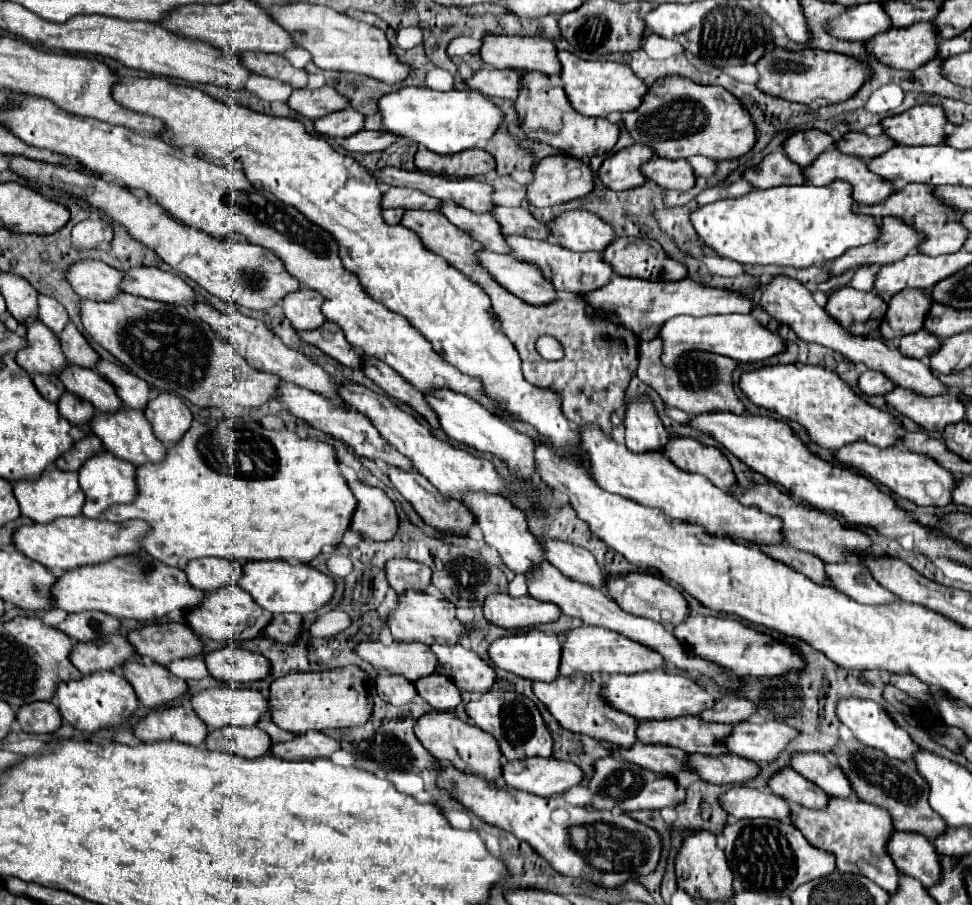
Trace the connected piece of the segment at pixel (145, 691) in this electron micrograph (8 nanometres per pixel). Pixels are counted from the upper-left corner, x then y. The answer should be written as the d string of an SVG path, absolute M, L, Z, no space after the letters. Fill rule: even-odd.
M126 661L122 671L144 707L162 709L188 693L188 683L158 663Z

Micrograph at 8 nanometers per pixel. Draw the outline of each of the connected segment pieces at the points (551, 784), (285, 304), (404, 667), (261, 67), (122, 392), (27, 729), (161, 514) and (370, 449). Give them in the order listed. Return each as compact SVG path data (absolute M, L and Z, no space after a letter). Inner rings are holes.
M532 757L524 761L504 763L502 781L514 789L528 791L540 797L562 795L564 791L580 785L584 779L580 767L554 757Z
M308 287L292 291L292 295L284 295L282 299L282 311L294 329L320 327L326 319L320 313L320 305L322 305L322 295Z
M380 641L360 643L356 653L374 665L380 673L404 675L408 681L416 681L422 675L436 673L436 655L430 651L428 645L422 643L392 643L382 645Z
M242 53L240 55L242 65L256 75L264 75L264 77L272 77L278 79L282 83L288 83L294 89L302 89L306 87L306 71L304 69L296 69L292 67L282 55L274 55L274 53Z
M100 361L96 371L112 383L112 387L116 389L118 397L122 399L122 403L130 409L140 409L144 411L144 407L148 405L148 399L150 399L150 385L136 377L134 373L122 369L120 365L112 363L112 361Z
M36 701L20 707L16 719L24 733L56 733L62 725L62 715L52 701Z
M252 419L192 425L180 443L170 445L162 463L146 463L136 469L136 483L136 503L110 507L104 515L114 523L130 519L148 521L152 531L142 539L144 551L176 569L184 569L188 561L200 557L240 559L242 563L264 559L310 563L322 547L338 547L342 543L358 507L358 501L338 467L334 445L302 439L292 431L268 431Z
M284 383L280 385L280 401L284 401L290 409L290 413L298 419L304 419L310 427L318 429L318 431L324 431L326 435L334 437L334 439L340 439L344 441L348 447L354 449L356 455L360 457L366 457L366 459L372 459L372 461L382 461L386 465L394 465L394 467L400 467L402 471L412 471L412 461L410 459L404 459L404 455L400 455L394 447L388 447L388 443L384 443L384 439L380 439L380 433L376 431L376 427L372 427L372 423L368 423L368 417L360 415L358 411L348 411L344 405L340 403L330 403L328 399L324 399L322 395L314 393L314 391L308 391L308 389L302 389L302 387L296 387L292 383Z

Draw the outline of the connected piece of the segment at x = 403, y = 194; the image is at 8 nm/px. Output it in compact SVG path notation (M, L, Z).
M390 187L384 195L382 195L382 209L390 209L390 207L402 207L402 209L428 209L434 211L438 207L438 199L416 191L416 189L400 189L400 187Z

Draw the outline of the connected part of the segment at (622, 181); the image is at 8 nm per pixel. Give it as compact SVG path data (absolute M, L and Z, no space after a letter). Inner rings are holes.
M634 143L632 147L626 147L606 157L598 169L598 177L612 191L640 187L646 181L646 177L640 173L640 163L648 161L650 157L652 157L650 147Z

